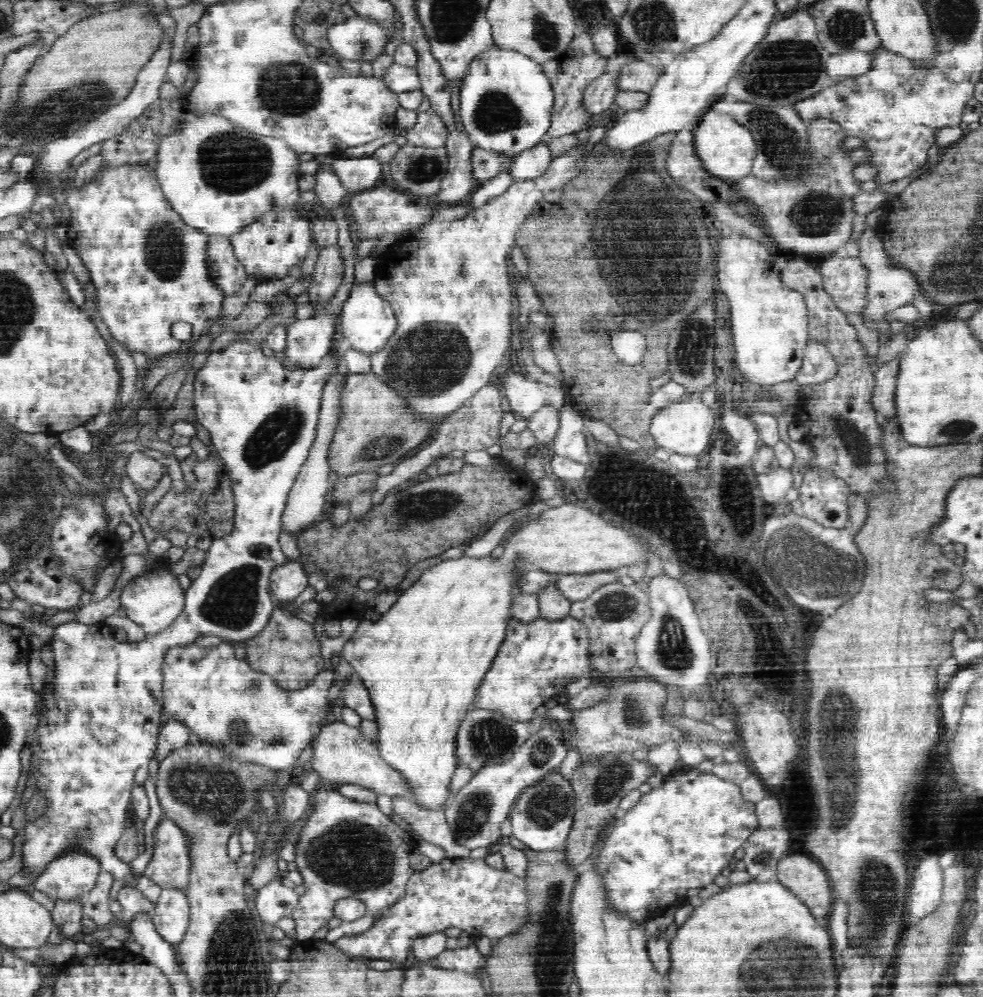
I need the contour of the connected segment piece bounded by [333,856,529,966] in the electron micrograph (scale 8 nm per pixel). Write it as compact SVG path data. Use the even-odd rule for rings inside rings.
M449 856L444 862L430 865L426 870L415 872L407 883L407 893L394 904L388 905L368 930L360 934L344 934L333 944L346 957L364 958L367 961L386 959L400 966L408 961L414 940L431 932L458 927L472 936L479 931L479 935L494 940L512 934L524 924L524 918L529 917L526 914L528 895L523 890L526 886L523 878L507 871L494 870L484 860L472 860L471 856ZM484 922L486 928L498 928L498 932L482 932ZM500 928L506 928L506 932L500 932Z

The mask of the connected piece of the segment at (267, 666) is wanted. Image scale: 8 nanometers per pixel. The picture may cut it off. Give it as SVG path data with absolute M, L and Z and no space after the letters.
M276 607L272 610L266 624L254 636L244 640L244 650L250 668L269 676L286 690L308 688L317 674L325 669L314 628L288 609Z

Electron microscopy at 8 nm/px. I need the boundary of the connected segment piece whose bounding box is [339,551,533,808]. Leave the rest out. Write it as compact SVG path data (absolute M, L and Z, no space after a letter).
M507 551L503 556L492 556L492 554L486 554L486 556L478 556L478 558L470 557L467 555L458 556L458 558L448 558L441 562L435 562L430 565L429 568L424 568L416 581L411 584L396 600L392 608L385 614L381 614L380 618L375 622L371 620L361 620L359 624L354 628L354 633L343 646L343 650L339 653L341 658L345 658L349 662L355 673L362 679L366 688L370 691L372 696L372 702L376 707L376 722L380 725L380 738L378 738L378 750L380 755L390 763L394 765L396 769L400 769L414 785L414 795L412 799L428 806L429 808L442 808L446 802L445 796L447 795L447 784L451 777L452 771L456 768L456 758L454 756L454 737L460 721L464 716L464 713L472 706L474 696L484 678L485 674L490 670L490 666L498 651L506 638L506 632L508 624L511 619L511 611L513 610L514 600L522 593L522 578L524 578L524 572L531 570L532 564L527 564L526 561L522 561L520 555L515 552L510 553Z

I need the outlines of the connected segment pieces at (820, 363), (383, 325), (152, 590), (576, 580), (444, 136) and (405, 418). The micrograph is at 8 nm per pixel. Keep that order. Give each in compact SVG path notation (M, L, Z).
M810 341L804 350L802 364L793 376L800 388L809 384L832 380L839 370L832 352L822 344Z
M373 283L354 285L341 307L341 332L350 347L362 354L376 355L389 346L398 329L398 319L390 301L382 298Z
M172 574L142 578L136 584L130 584L121 594L120 602L126 608L126 615L140 625L146 634L164 630L184 608L185 591L181 589L178 579Z
M598 572L598 574L562 575L554 585L555 592L567 602L578 603L586 600L595 588L614 581L615 572Z
M432 106L428 110L417 112L413 125L406 134L409 144L430 148L444 148L455 129L447 126L444 115Z
M370 371L348 376L343 408L342 420L328 452L330 465L338 476L350 476L380 469L386 464L398 464L406 454L429 442L436 432L437 420L415 410L396 388Z

